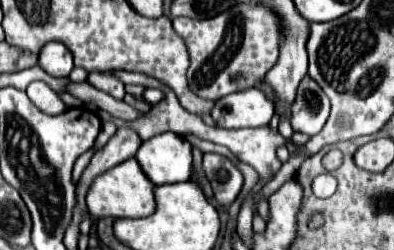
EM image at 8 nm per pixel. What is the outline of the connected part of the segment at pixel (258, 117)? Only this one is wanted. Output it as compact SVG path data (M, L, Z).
M248 88L220 98L214 104L212 118L220 128L260 128L274 116L274 104L258 88Z

